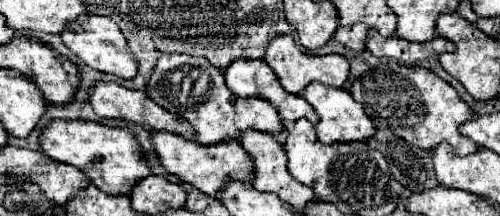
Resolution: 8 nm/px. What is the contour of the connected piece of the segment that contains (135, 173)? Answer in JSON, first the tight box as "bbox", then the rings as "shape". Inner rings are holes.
{"bbox":[40,120,150,194],"shape":[[[54,120],[40,136],[40,152],[54,158],[56,162],[72,164],[88,172],[92,184],[106,194],[130,194],[138,180],[150,176],[150,168],[144,160],[142,146],[136,142],[130,128],[110,128],[98,122],[66,122]]]}

